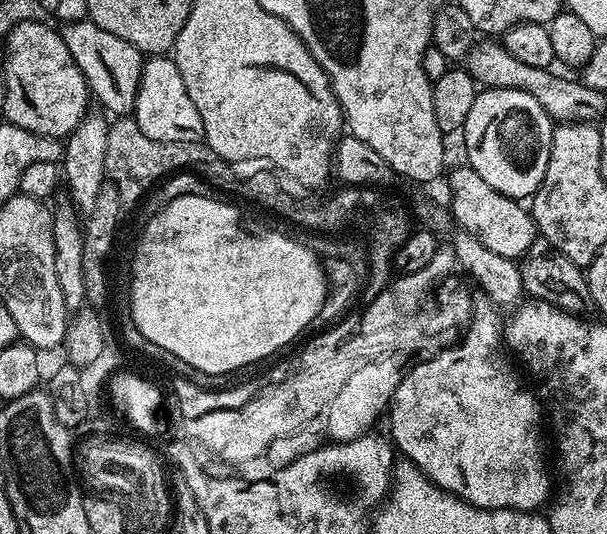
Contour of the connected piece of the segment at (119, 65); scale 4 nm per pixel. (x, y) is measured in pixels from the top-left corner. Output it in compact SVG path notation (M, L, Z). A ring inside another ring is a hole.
M89 20L67 22L61 27L60 33L64 44L68 44L68 52L72 52L72 60L76 60L76 68L80 68L84 76L93 101L99 102L107 115L133 115L144 61L142 51L128 40L120 40L120 36L104 32L104 28Z

